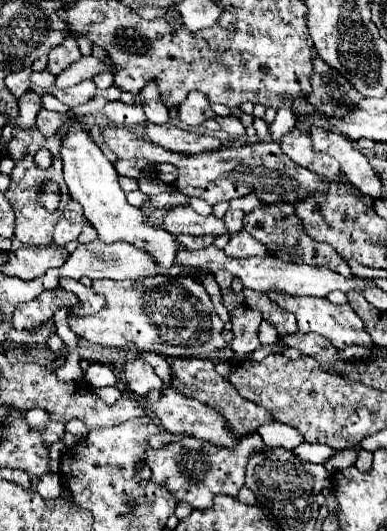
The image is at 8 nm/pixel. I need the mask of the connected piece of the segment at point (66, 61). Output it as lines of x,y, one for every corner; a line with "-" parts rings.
68,36
62,44
58,44
50,54
48,54
48,72
52,74
60,74
62,70
66,70
72,62
76,62
80,58
80,48
74,36

